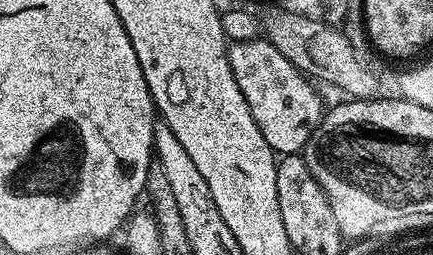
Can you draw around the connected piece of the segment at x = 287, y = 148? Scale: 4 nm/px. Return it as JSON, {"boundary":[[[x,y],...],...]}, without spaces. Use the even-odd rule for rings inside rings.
{"boundary":[[[263,37],[232,42],[228,59],[234,80],[238,80],[238,88],[250,104],[250,116],[254,116],[258,132],[266,136],[266,144],[280,156],[301,153],[326,113],[321,91],[316,91],[300,69]]]}

